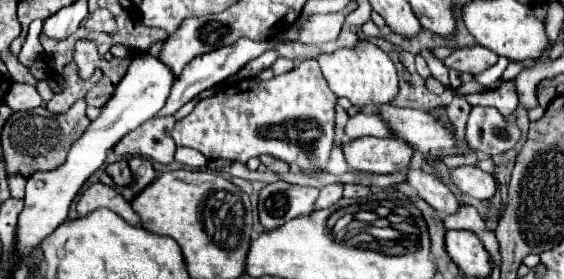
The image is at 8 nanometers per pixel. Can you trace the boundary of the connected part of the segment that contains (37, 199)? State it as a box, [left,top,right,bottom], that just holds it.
[19,53,175,259]

